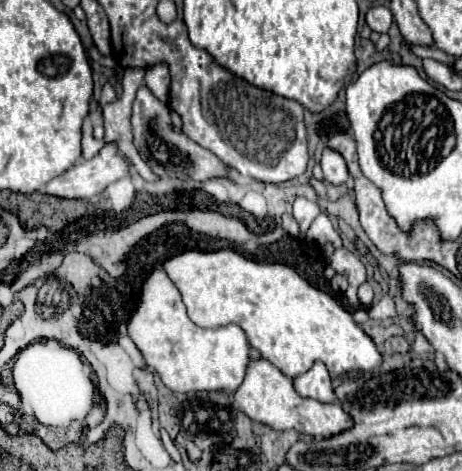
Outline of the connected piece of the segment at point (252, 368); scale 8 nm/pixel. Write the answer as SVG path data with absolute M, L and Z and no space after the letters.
M264 358L250 360L250 366L246 368L246 378L242 386L232 394L232 406L234 410L242 410L248 418L268 424L276 430L298 430L310 436L334 436L346 428L350 428L354 422L352 418L342 410L338 402L318 402L314 398L302 398L296 394L292 380L284 376L274 364L270 364Z

